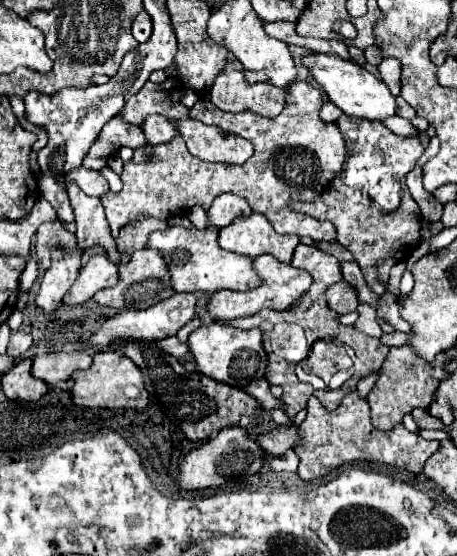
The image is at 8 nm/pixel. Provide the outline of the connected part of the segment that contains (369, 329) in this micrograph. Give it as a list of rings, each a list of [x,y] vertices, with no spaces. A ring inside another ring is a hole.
[[[360,304],[358,306],[358,320],[356,320],[356,328],[368,336],[374,336],[374,338],[380,338],[382,336],[382,330],[380,330],[380,324],[378,324],[378,318],[376,318],[376,310],[372,306],[366,306],[366,304]]]

